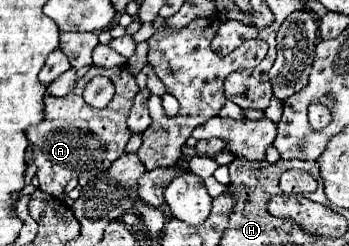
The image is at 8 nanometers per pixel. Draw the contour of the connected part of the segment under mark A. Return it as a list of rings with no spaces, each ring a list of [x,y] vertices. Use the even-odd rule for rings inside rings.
[[[94,65],[82,79],[78,79],[76,89],[72,89],[66,97],[54,97],[48,93],[44,95],[42,123],[24,129],[24,133],[30,141],[30,147],[32,147],[34,165],[38,167],[36,177],[40,181],[40,191],[44,191],[52,197],[60,197],[70,179],[90,177],[88,163],[84,163],[84,161],[92,161],[90,167],[98,165],[100,171],[104,171],[104,169],[108,169],[110,161],[116,161],[124,153],[124,147],[130,139],[128,129],[126,129],[126,119],[128,119],[128,111],[132,107],[132,99],[138,91],[140,89],[138,89],[136,81],[126,67],[104,69],[104,67]],[[96,75],[108,77],[116,87],[114,99],[104,109],[94,109],[88,103],[84,103],[84,99],[82,99],[82,91],[84,91],[86,83],[92,81]]]

